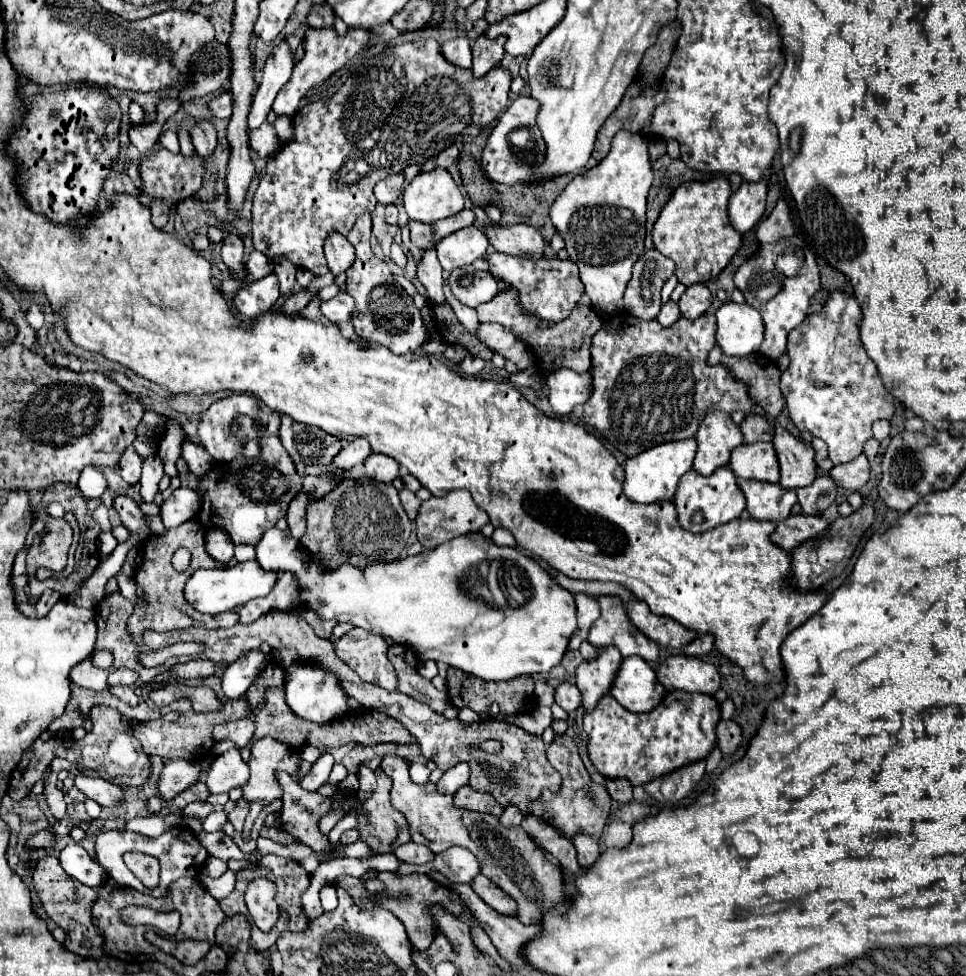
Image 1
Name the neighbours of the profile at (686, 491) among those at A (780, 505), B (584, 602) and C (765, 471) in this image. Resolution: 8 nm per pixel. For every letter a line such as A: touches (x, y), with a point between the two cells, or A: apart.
A: touches (743, 495)
B: apart
C: touches (733, 472)

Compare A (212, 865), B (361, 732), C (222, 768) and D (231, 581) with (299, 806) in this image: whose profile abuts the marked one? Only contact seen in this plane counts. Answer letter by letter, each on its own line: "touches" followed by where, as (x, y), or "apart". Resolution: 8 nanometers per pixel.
A: apart
B: apart
C: apart
D: apart

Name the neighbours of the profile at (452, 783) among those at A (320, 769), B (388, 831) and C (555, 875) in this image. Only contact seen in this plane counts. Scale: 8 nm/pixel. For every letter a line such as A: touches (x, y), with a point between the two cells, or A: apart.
A: apart
B: apart
C: touches (442, 793)

